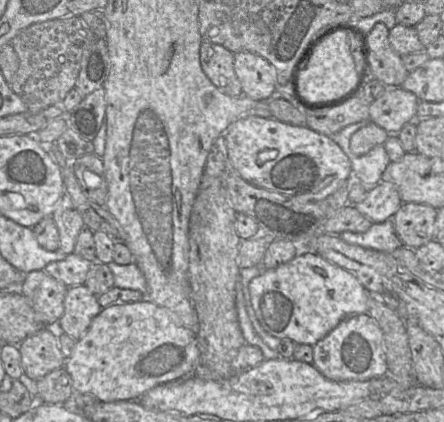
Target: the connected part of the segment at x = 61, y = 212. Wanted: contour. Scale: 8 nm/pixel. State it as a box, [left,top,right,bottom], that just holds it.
[52,194,85,255]

